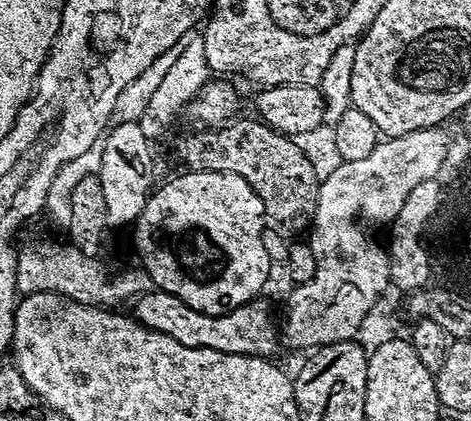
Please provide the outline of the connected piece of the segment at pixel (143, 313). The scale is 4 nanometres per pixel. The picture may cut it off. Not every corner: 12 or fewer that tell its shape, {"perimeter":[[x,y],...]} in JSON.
{"perimeter":[[161,290],[134,318],[186,347],[274,356],[267,307],[252,301],[206,315]]}

